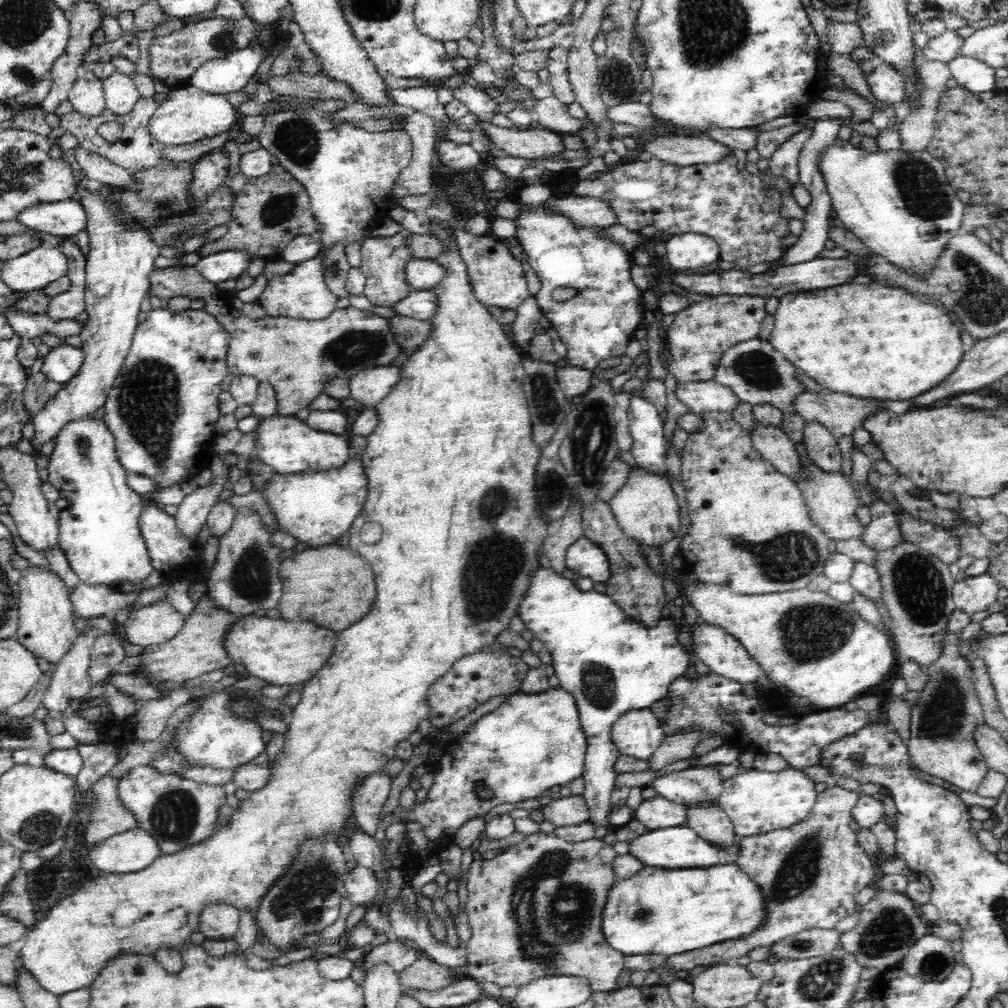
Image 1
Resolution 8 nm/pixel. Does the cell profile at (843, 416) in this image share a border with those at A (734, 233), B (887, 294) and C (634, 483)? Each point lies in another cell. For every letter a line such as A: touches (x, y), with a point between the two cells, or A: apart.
A: apart
B: touches (853, 395)
C: apart

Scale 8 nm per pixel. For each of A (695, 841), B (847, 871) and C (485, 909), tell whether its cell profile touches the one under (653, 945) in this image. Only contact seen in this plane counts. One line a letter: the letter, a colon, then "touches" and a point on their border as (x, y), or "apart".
A: touches (690, 867)
B: touches (741, 938)
C: touches (602, 926)

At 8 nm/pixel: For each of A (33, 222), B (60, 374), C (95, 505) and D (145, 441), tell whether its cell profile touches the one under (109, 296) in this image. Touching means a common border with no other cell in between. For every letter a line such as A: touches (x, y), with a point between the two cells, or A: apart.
A: touches (85, 212)
B: touches (78, 368)
C: touches (68, 420)
D: touches (122, 365)

